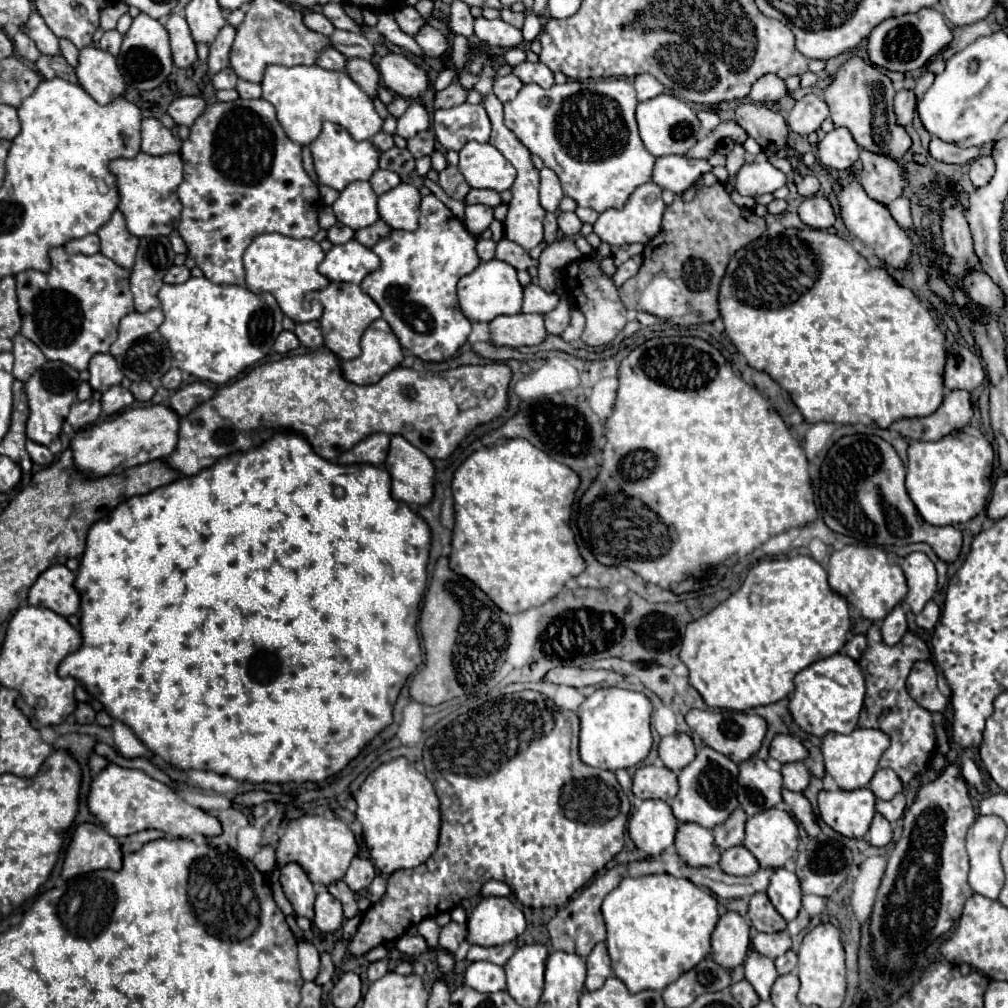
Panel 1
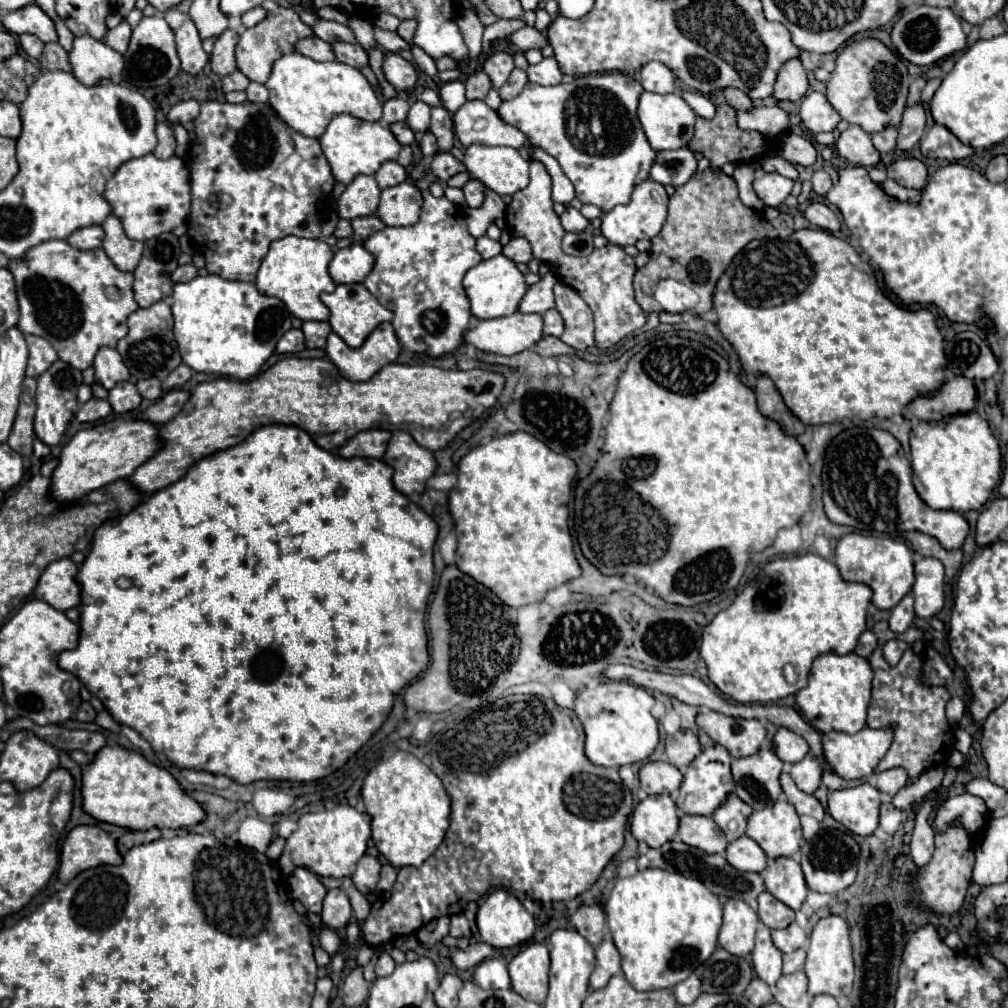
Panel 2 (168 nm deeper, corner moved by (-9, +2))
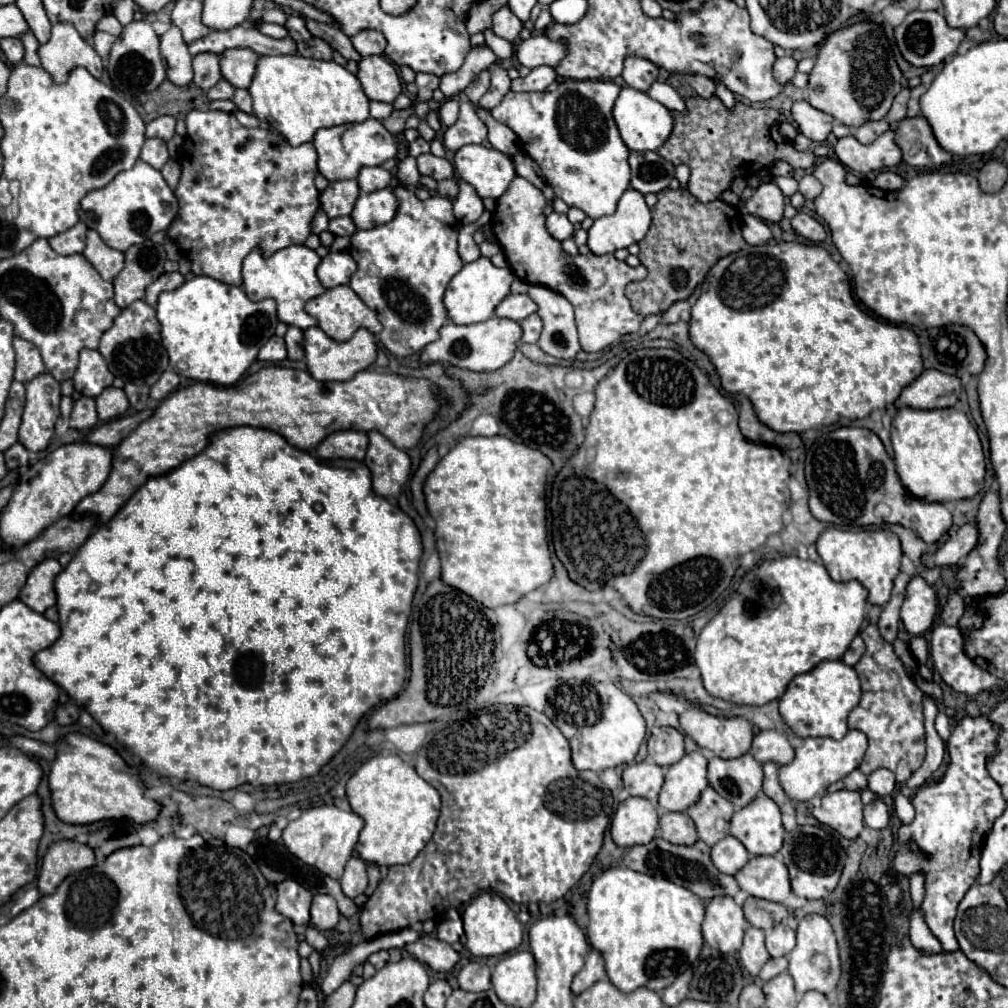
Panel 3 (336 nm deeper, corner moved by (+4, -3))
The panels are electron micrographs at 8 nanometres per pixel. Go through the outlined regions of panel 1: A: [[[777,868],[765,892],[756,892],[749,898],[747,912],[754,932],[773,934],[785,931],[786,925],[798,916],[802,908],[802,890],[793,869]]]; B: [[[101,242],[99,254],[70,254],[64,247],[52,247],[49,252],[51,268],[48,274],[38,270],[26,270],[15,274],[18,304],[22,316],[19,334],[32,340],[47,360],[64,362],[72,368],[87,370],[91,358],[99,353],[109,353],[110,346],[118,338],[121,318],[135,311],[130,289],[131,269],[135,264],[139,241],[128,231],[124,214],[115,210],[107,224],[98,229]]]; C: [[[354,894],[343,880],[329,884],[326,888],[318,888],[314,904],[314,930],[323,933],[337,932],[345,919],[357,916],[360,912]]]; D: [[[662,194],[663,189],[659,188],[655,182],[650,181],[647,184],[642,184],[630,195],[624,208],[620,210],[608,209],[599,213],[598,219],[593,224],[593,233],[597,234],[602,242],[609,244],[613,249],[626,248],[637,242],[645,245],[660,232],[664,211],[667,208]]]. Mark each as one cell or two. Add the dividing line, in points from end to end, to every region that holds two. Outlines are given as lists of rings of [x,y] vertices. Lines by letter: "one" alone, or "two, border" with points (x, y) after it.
A: two, border (765, 892), (773, 907), (787, 922)
B: two, border (100, 253), (115, 261), (130, 271)
C: two, border (327, 888), (340, 903), (345, 918)
D: one

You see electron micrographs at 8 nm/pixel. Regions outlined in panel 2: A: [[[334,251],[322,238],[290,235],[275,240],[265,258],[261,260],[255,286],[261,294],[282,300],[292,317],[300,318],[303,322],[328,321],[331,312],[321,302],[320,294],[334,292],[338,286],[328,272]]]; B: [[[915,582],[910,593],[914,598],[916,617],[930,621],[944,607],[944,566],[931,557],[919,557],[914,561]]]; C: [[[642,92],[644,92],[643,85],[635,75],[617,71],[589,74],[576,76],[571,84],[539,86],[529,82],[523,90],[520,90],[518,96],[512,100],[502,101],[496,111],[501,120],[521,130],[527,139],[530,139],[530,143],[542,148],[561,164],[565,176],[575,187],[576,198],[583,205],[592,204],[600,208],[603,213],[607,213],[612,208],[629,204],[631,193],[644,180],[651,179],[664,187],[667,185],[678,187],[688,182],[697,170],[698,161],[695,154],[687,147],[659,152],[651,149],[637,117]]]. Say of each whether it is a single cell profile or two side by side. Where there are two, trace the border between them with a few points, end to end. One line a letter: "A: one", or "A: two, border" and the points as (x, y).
A: one
B: one
C: two, border (656, 152), (648, 172), (650, 178)

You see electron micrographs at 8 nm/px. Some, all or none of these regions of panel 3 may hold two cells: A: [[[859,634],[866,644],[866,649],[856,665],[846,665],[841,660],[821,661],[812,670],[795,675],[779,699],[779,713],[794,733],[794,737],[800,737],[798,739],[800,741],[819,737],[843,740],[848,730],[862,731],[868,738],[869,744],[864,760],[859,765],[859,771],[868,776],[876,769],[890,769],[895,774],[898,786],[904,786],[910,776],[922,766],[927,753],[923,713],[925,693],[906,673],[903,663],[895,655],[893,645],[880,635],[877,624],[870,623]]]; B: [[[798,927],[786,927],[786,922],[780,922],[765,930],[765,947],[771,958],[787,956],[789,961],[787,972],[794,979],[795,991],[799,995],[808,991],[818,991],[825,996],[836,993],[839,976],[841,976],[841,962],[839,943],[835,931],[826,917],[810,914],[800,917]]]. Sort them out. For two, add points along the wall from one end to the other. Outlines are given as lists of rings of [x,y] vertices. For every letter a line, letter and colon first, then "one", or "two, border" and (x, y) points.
A: two, border (853, 665), (860, 683), (860, 697), (847, 716), (847, 727), (849, 729)
B: two, border (794, 927), (796, 941), (787, 956)

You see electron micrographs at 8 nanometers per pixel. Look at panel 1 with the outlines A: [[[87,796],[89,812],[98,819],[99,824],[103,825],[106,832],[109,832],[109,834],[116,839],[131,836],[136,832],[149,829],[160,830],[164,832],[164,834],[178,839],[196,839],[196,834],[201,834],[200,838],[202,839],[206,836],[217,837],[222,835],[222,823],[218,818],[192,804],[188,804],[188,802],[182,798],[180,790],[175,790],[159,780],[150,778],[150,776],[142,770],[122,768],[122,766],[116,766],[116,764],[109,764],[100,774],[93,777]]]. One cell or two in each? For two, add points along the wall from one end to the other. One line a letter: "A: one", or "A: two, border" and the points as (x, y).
A: one

